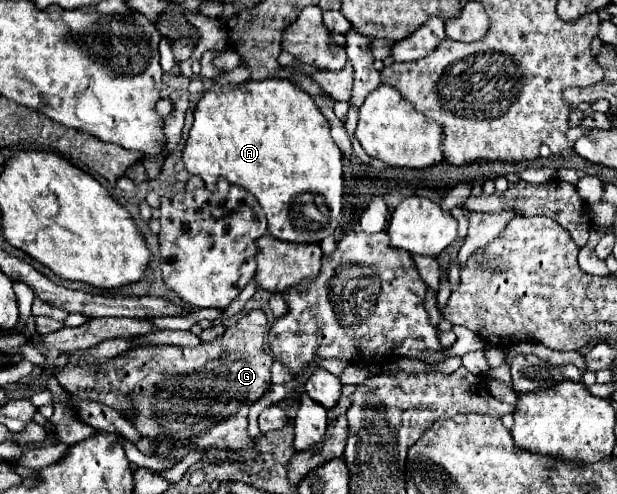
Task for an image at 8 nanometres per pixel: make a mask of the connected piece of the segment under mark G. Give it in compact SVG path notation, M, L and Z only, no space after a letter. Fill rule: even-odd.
M250 310L230 326L222 338L202 342L196 348L180 348L186 352L180 354L180 388L156 392L156 400L150 402L134 398L132 388L114 388L114 374L66 374L60 384L74 398L100 402L124 414L136 414L132 424L140 436L150 438L156 456L180 462L192 450L220 448L238 452L246 460L256 460L260 452L254 438L248 436L248 410L270 388L270 368L274 358L262 348L266 330L266 314L262 310Z

